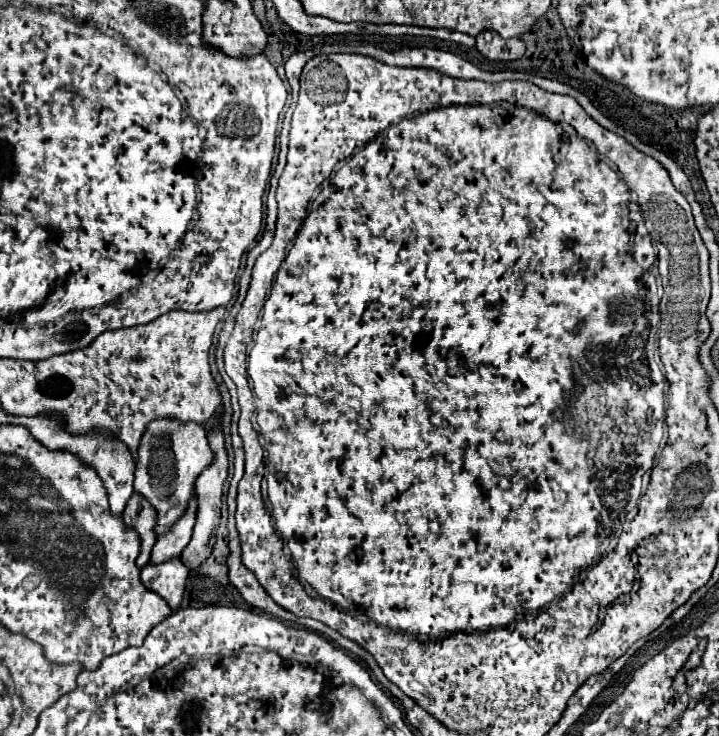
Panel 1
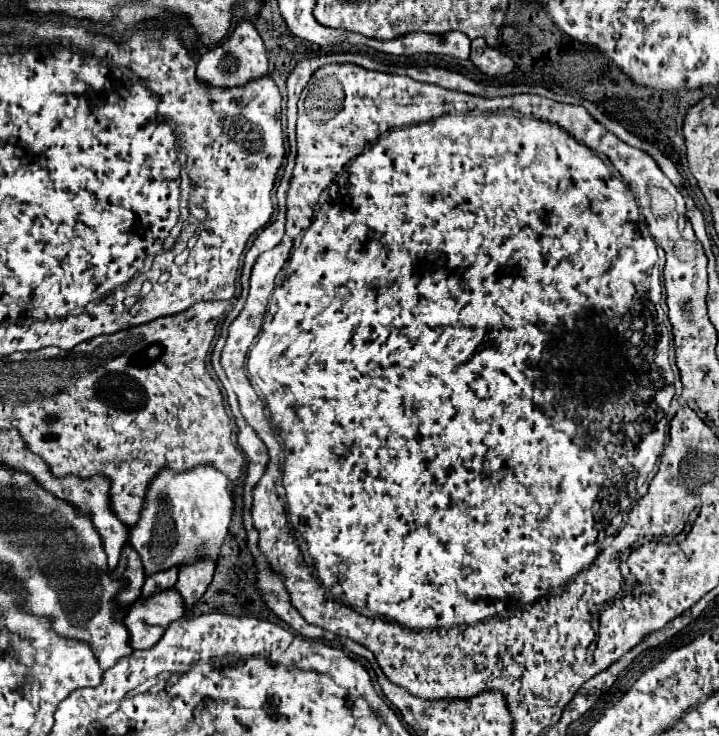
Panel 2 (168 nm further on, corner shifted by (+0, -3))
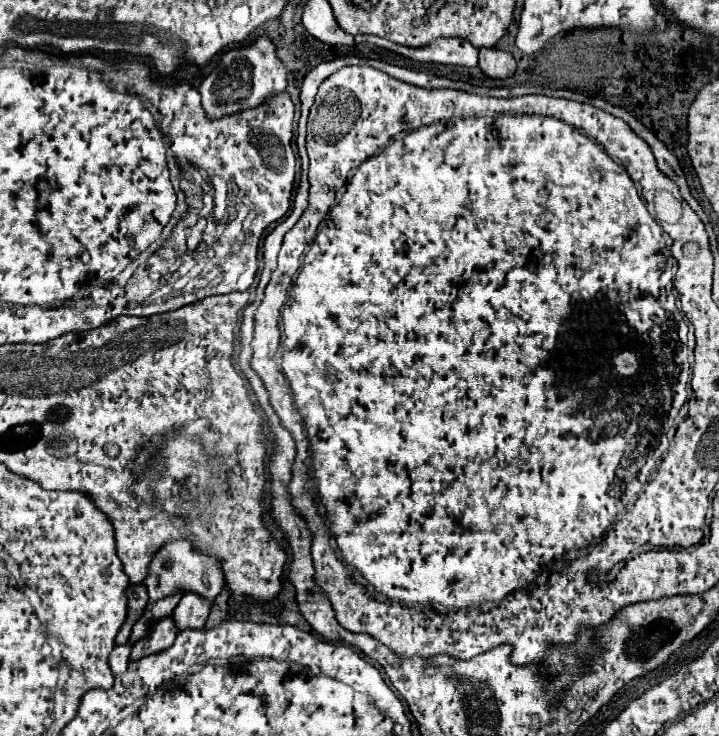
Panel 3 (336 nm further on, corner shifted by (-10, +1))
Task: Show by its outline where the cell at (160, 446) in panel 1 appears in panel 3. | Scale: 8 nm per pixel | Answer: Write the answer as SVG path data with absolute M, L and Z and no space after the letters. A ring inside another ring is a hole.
M176 539L164 543L148 563L148 577L144 581L150 601L162 599L164 595L170 595L172 591L196 591L208 599L214 599L222 587L224 587L224 571L220 565L220 557L208 555L204 551L198 551L190 539Z

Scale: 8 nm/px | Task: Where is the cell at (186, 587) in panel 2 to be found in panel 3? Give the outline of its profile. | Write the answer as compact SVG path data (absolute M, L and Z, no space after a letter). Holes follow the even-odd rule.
M184 591L172 617L176 617L178 629L200 629L208 619L210 607L212 607L212 599L200 597L194 591Z

